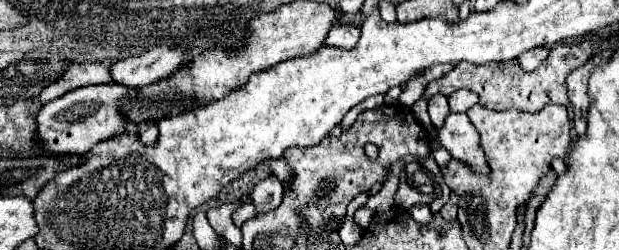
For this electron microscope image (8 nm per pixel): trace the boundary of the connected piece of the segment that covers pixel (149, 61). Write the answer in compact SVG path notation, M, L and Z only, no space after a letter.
M158 46L144 56L128 58L114 62L110 66L112 82L132 88L142 88L146 84L152 84L156 80L166 78L174 68L182 62L182 50L180 48L168 48Z

